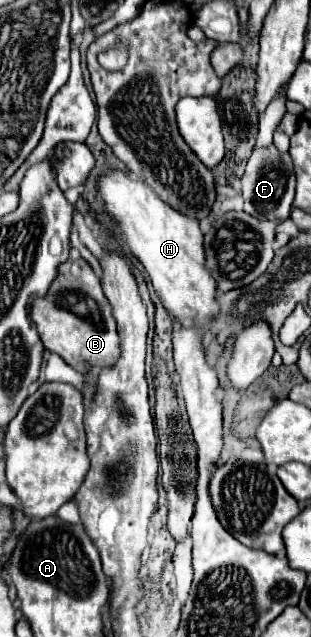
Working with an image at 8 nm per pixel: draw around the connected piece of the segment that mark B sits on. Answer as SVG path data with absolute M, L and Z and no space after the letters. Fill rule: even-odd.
M66 260L58 268L58 276L52 282L44 298L36 298L32 304L32 320L44 346L62 356L78 372L88 372L100 366L110 366L118 358L118 334L116 322L108 300L100 288L100 280L92 272L86 260L72 262Z

